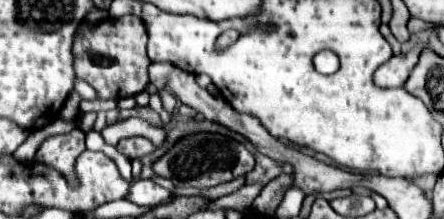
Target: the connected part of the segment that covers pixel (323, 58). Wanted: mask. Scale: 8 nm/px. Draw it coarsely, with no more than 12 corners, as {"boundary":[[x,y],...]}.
{"boundary":[[333,51],[315,55],[315,69],[323,75],[337,71],[337,55]]}

